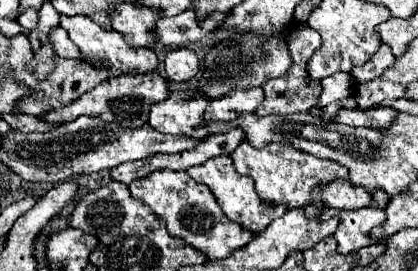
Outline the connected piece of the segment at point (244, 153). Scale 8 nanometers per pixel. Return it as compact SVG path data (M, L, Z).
M244 141L234 153L234 167L240 175L248 175L252 177L258 195L264 201L270 203L284 203L286 207L310 207L310 209L322 209L324 203L316 201L310 197L310 191L314 185L318 183L328 183L336 177L348 177L348 171L344 167L340 167L334 161L328 159L320 159L314 157L306 151L296 149L294 145L284 145L284 143L268 143L260 149L248 145L248 141Z

